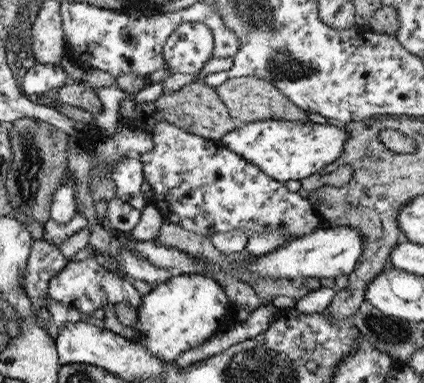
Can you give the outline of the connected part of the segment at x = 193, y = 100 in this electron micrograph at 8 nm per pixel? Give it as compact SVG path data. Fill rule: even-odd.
M194 82L184 86L178 92L162 94L158 100L140 106L144 119L144 128L149 132L154 130L159 122L169 122L178 128L208 140L219 141L225 134L240 126L238 120L232 118L227 106L219 98L214 87Z

